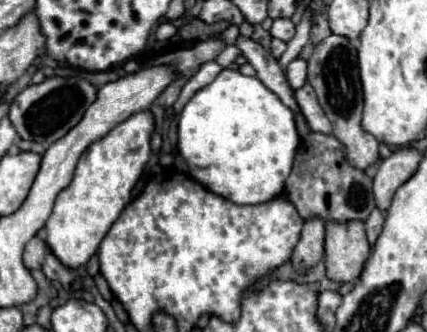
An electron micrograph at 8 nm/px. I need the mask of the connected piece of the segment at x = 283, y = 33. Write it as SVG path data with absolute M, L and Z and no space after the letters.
M276 18L274 24L272 24L272 28L270 28L270 34L274 38L284 40L284 42L292 40L292 36L294 36L294 24L292 24L292 20L290 18Z

